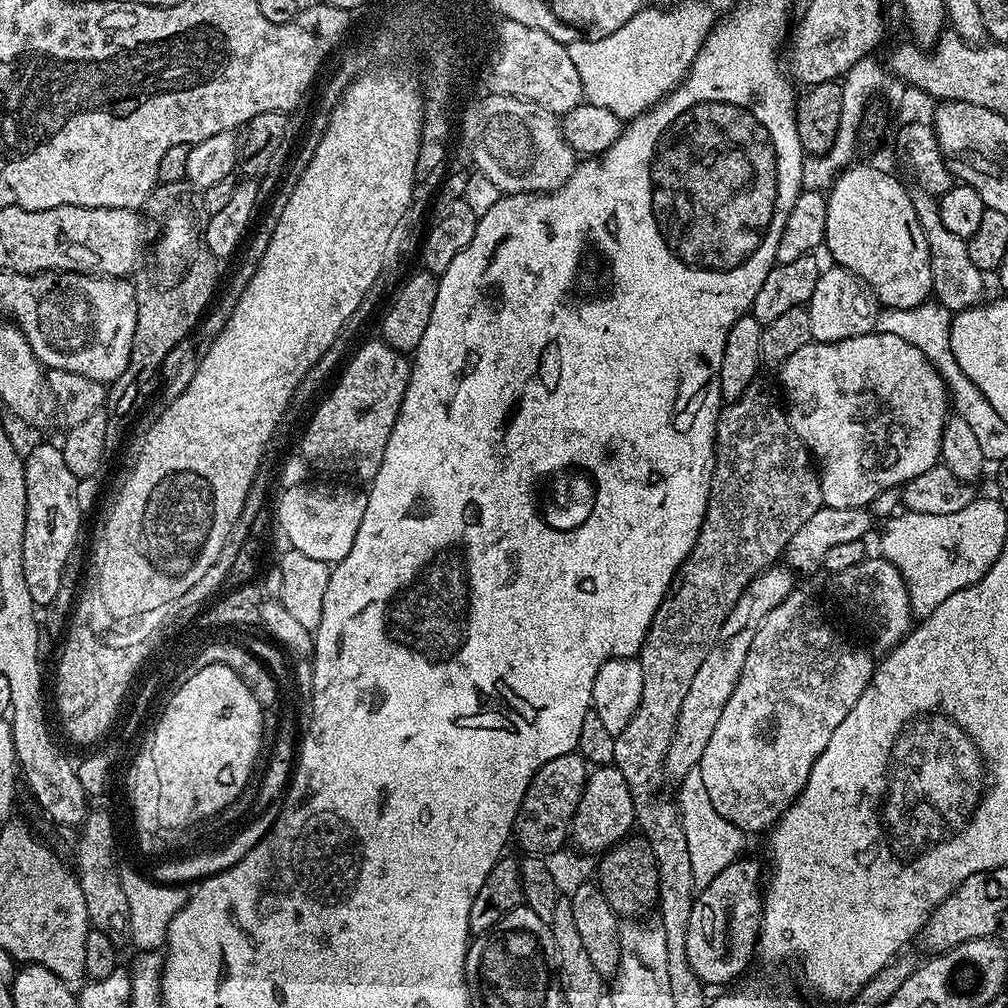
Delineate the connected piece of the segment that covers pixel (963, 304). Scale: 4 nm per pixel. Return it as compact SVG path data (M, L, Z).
M916 190L912 192L912 201L922 230L928 233L928 249L932 259L932 291L935 299L953 314L976 307L985 299L984 280L986 276L978 270L978 266L974 266L966 241L958 234L950 234L950 230L942 226L937 197L931 196L928 192Z

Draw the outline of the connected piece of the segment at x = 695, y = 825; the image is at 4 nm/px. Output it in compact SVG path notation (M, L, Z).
M693 782L681 790L678 795L678 807L682 830L686 830L686 846L690 849L690 870L694 870L694 882L697 889L706 888L726 866L730 866L741 855L744 848L745 833L738 826L726 822L718 810L714 810L714 802L710 802L710 794L706 794L703 784Z

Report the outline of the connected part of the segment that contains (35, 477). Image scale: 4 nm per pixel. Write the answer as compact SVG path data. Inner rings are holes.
M40 444L24 456L26 474L26 530L22 538L22 574L33 605L52 604L65 587L68 559L80 536L81 481L66 466L63 447Z

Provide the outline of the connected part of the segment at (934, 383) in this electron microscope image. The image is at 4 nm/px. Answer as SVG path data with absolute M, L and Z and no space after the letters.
M870 331L865 336L858 338L846 338L842 342L833 344L817 344L815 342L802 346L795 354L790 354L790 358L779 369L780 380L784 383L784 396L786 401L786 411L788 421L794 430L794 434L800 439L809 452L812 453L815 463L818 465L818 475L822 486L822 498L825 508L837 508L846 510L847 508L868 508L875 501L878 494L882 494L891 488L900 488L909 480L918 478L926 474L931 468L937 467L941 459L940 439L944 433L944 426L948 422L950 415L949 387L940 376L936 365L924 356L922 350L903 338L898 338L895 334Z

